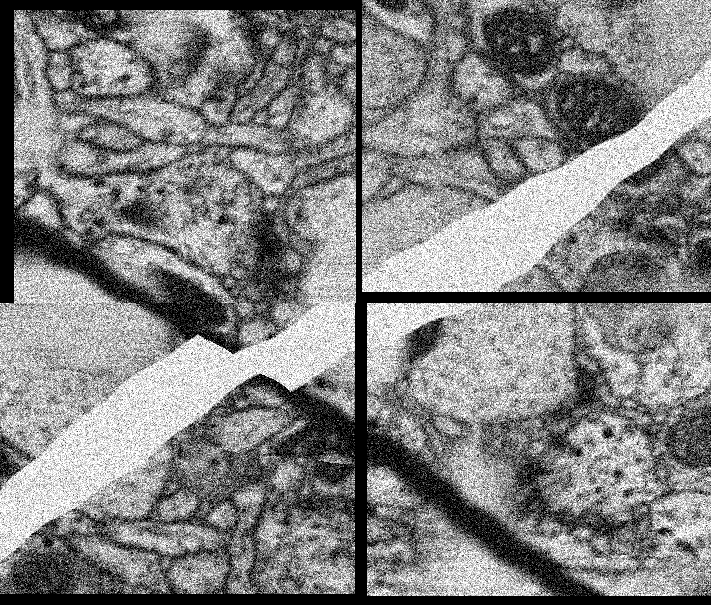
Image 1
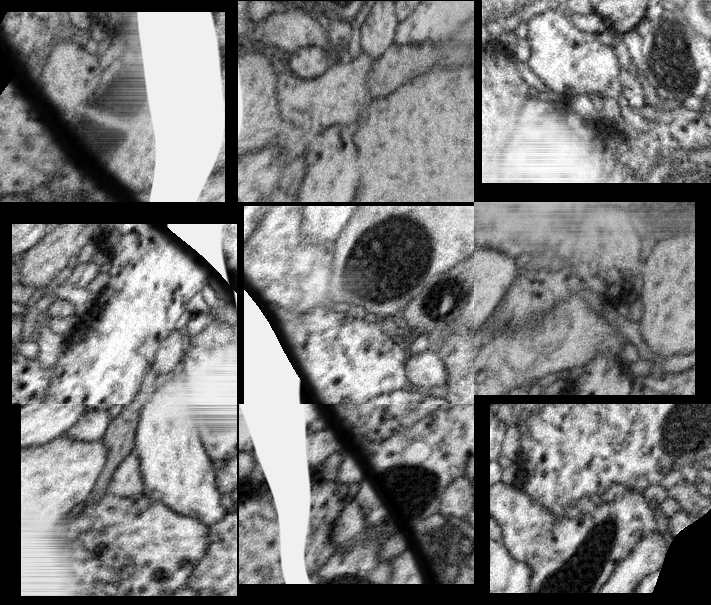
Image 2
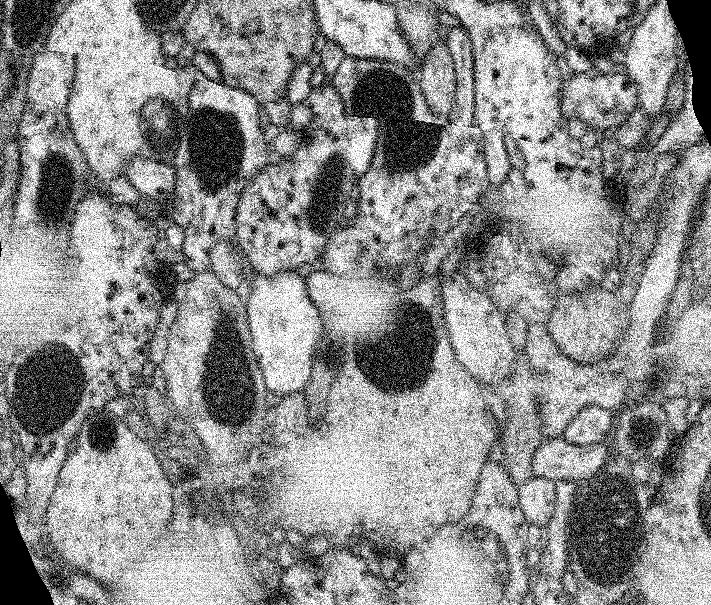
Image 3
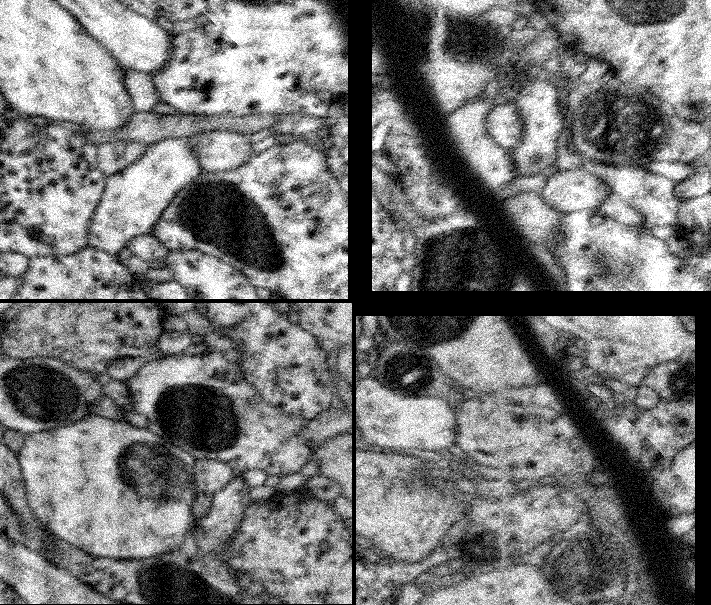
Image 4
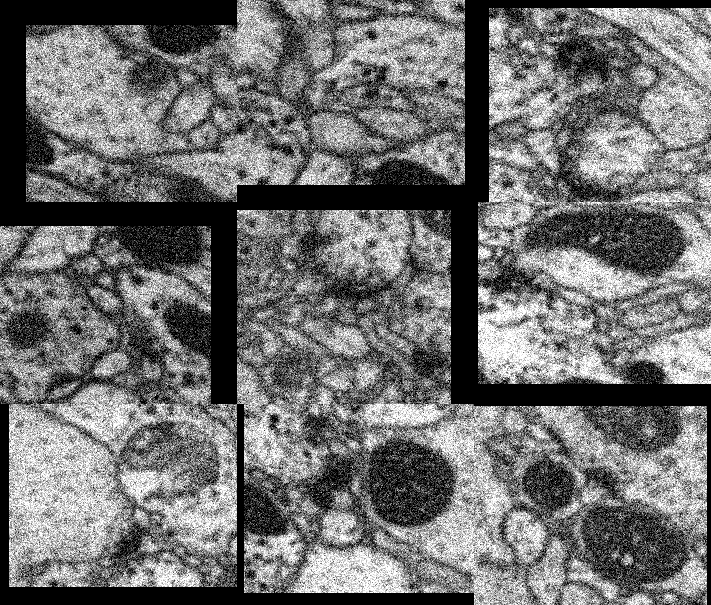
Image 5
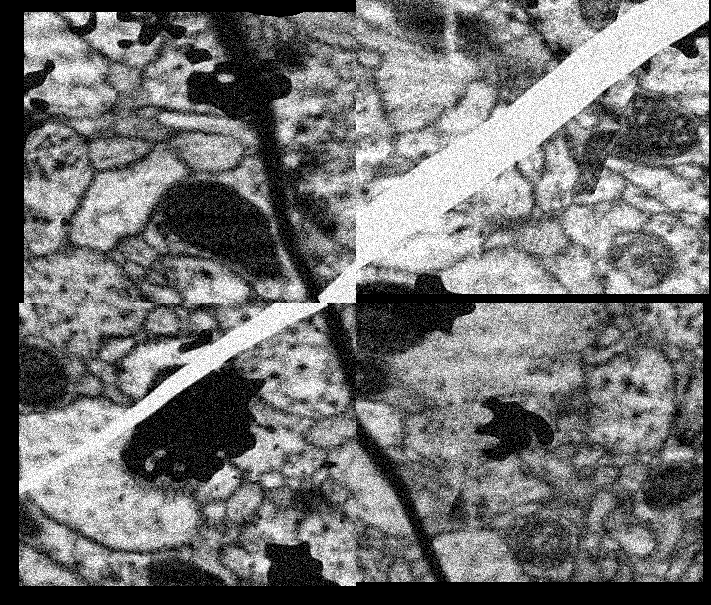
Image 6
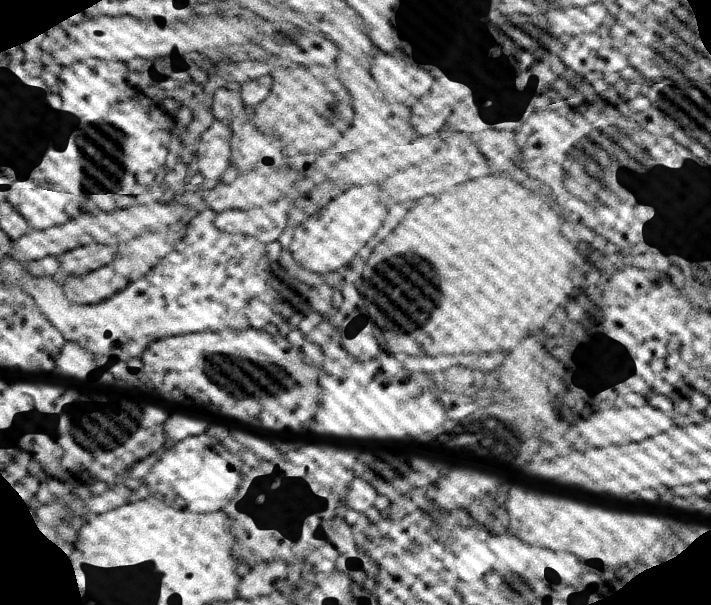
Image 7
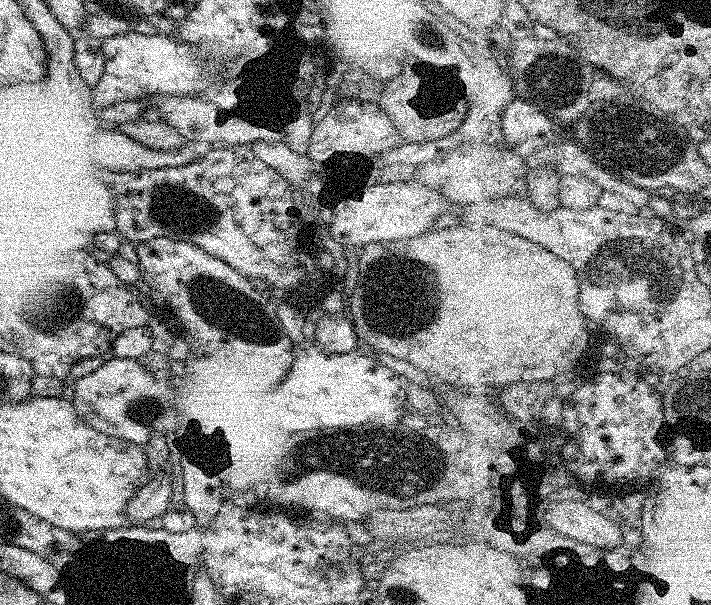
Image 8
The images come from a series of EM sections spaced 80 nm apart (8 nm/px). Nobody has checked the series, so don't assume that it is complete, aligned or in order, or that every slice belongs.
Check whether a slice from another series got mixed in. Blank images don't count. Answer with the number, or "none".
none

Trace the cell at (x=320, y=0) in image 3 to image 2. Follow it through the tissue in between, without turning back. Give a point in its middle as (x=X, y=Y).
(x=179, y=475)

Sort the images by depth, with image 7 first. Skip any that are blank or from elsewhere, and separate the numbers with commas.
7, 1, 8, 5, 3, 6, 4, 2

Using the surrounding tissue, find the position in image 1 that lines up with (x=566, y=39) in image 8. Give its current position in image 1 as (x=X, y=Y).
(x=531, y=2)

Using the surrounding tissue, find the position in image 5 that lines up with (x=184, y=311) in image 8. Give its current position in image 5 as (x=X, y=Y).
(x=158, y=334)

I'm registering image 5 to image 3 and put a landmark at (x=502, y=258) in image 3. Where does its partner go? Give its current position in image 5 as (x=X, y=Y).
(x=599, y=173)

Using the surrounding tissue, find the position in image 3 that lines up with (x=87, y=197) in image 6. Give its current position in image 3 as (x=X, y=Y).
(x=366, y=5)

